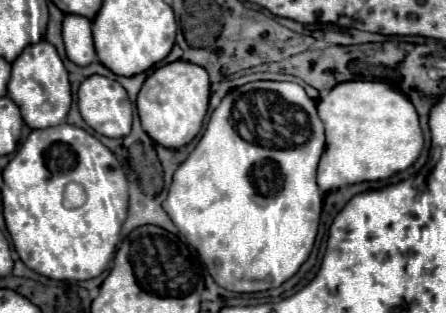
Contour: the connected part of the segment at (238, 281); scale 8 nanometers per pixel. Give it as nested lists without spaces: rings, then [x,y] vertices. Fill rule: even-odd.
[[[257,81],[236,88],[213,111],[203,137],[193,153],[173,175],[169,197],[163,209],[179,229],[179,236],[195,249],[217,285],[235,293],[255,293],[283,285],[309,257],[323,197],[317,187],[317,163],[325,149],[323,123],[317,117],[315,101],[297,83]],[[267,91],[267,101],[277,99],[303,109],[311,123],[311,137],[305,145],[287,149],[265,149],[239,137],[231,123],[235,101],[246,93]],[[273,165],[281,177],[281,187],[273,195],[259,193],[253,181],[253,167]]]

